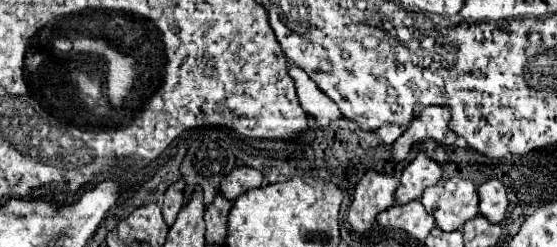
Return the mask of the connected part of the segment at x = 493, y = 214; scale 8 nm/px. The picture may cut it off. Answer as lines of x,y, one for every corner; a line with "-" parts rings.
497,179
485,181
479,189
479,213
489,219
489,223
501,223
505,219
505,211
509,205
505,185

